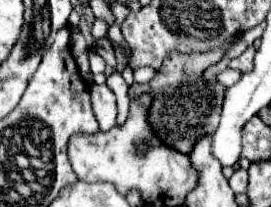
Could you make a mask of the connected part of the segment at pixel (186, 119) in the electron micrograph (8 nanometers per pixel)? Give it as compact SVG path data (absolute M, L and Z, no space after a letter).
M237 35L233 39L229 39L229 43L223 43L221 47L215 47L205 53L171 51L165 57L161 69L155 73L155 77L149 83L133 83L131 85L131 89L129 89L131 99L139 99L145 93L149 93L153 97L149 113L147 113L147 121L149 121L153 133L167 147L189 155L195 147L193 143L197 143L205 135L215 133L215 129L219 125L219 117L221 117L225 87L217 79L207 83L203 79L203 73L211 65L217 65L227 55L227 51L235 43L235 39L237 39Z

